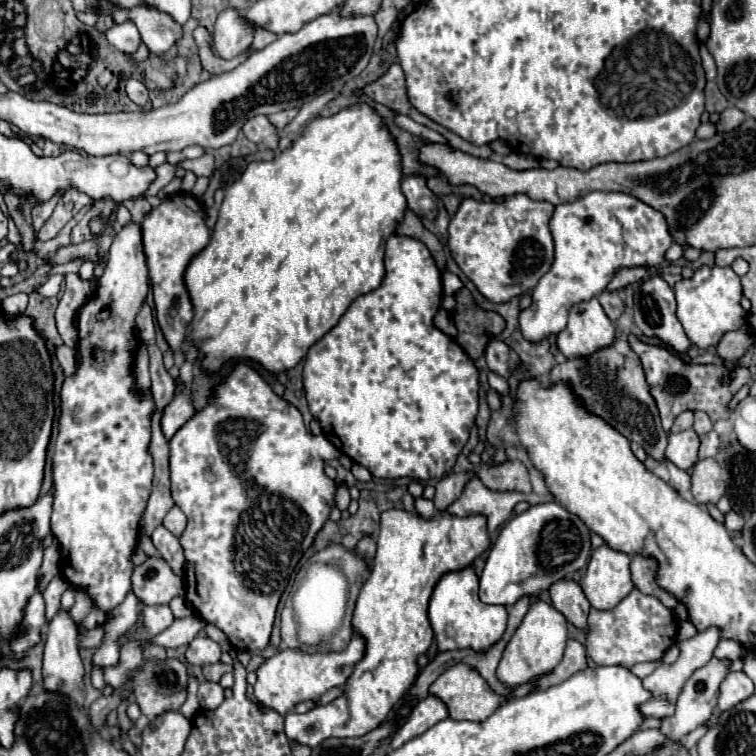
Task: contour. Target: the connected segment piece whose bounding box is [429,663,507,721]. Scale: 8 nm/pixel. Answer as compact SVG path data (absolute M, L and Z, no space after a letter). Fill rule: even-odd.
M455 663L453 667L449 667L443 675L437 677L437 681L429 687L429 691L447 705L449 717L467 721L485 721L489 715L493 715L493 711L497 711L497 707L501 707L507 701L505 697L497 695L473 667L465 663Z

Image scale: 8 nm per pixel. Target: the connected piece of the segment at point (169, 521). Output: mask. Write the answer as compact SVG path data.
M173 507L173 509L165 515L163 525L165 525L173 535L181 537L183 531L185 531L185 527L187 527L187 517L185 517L185 513L183 513L179 507Z

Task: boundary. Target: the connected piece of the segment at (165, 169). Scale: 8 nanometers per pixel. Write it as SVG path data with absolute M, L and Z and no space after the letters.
M165 163L165 165L157 167L157 169L155 169L155 171L157 171L157 179L155 179L155 183L149 187L147 195L157 195L157 193L175 177L177 169L179 169L179 165L171 165L171 163Z

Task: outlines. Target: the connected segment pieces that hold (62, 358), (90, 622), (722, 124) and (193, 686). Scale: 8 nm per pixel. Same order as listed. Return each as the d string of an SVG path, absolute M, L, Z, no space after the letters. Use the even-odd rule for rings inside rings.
M67 345L59 347L59 349L57 349L57 361L61 363L65 375L73 377L73 375L77 373L77 351L75 351L75 349L71 349L71 347L67 347Z
M93 605L93 609L91 609L91 613L87 615L83 627L87 627L87 629L95 629L95 627L103 625L103 621L105 621L105 613L103 613L97 605Z
M727 107L723 113L721 113L721 119L717 123L717 133L725 133L725 131L733 131L735 127L739 127L745 119L745 113L737 107Z
M191 675L191 679L189 679L189 695L187 695L187 701L183 703L183 707L179 709L189 721L199 713L199 703L197 703L197 687L199 687L199 683L197 683L197 679Z

